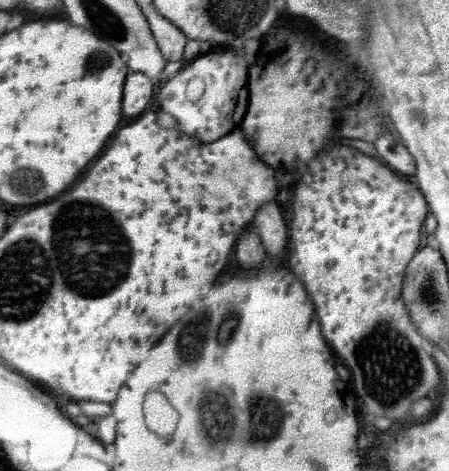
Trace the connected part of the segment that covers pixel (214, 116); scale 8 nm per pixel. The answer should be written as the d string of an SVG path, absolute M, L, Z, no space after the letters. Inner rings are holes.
M208 52L199 55L182 72L169 76L168 81L158 94L159 110L167 112L177 120L178 132L186 132L202 142L214 142L232 132L244 116L246 106L238 106L242 88L248 80L248 64L240 52ZM192 78L202 78L205 84L204 93L197 101L190 101L186 97L186 85Z

